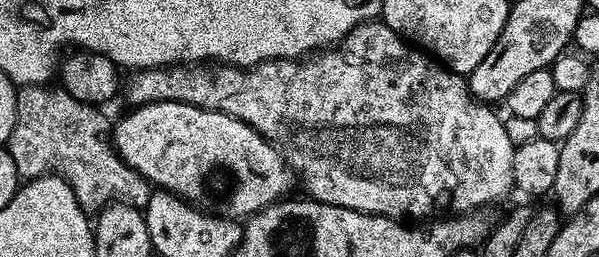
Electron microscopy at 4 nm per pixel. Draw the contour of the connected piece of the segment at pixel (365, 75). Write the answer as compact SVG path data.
M365 19L354 26L345 35L338 47L321 49L307 57L286 61L261 61L251 67L226 65L223 63L192 63L187 67L165 67L163 69L142 69L127 78L122 89L122 97L129 101L129 106L149 105L155 101L184 101L188 105L201 105L203 109L217 109L231 117L237 117L257 129L263 137L286 150L286 160L293 170L300 172L304 185L308 188L307 196L323 205L337 205L363 213L377 213L380 217L397 219L440 219L445 215L459 215L483 210L484 205L500 201L514 189L514 140L508 134L506 126L500 122L491 104L477 101L468 88L467 80L461 74L452 72L439 60L433 59L425 50L413 47L404 38L384 24L383 20Z

